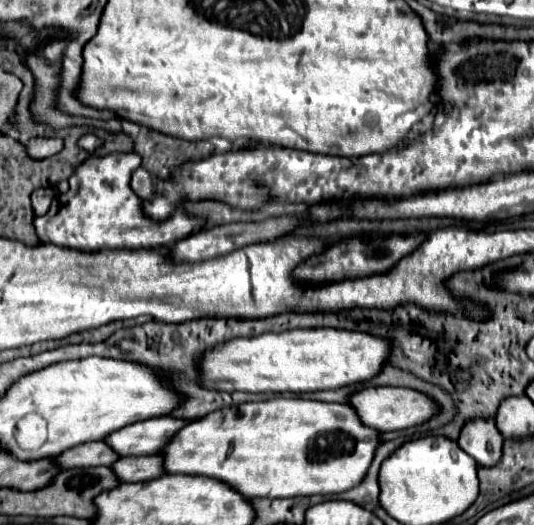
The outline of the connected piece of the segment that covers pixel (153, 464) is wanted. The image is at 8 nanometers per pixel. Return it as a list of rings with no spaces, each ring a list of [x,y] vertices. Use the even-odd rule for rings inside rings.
[[[125,456],[113,464],[113,470],[121,482],[147,482],[163,476],[161,460],[151,456]]]

